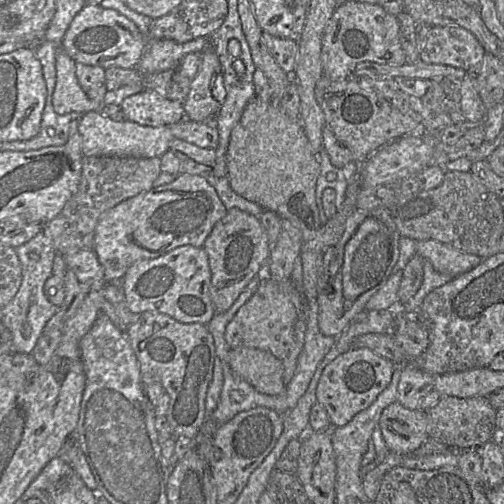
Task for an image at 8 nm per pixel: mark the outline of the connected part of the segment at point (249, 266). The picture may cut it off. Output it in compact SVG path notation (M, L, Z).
M237 208L228 210L214 226L204 242L203 249L208 255L211 271L210 296L216 313L230 309L249 282L267 269L271 252L260 220Z

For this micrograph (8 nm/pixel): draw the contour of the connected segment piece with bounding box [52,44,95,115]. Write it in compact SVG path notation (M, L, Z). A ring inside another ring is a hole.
M62 44L56 54L56 86L52 94L54 111L59 115L71 112L87 113L95 110L95 103L86 95L76 76L76 62L63 50Z

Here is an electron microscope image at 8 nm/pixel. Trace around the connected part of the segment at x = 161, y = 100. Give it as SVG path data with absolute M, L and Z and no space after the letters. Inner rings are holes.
M153 90L126 97L120 107L126 120L143 126L172 126L185 118L181 103L169 100Z

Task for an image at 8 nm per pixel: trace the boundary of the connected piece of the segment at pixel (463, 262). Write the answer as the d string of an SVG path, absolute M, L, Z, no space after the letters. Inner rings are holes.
M435 240L417 241L417 254L431 262L434 269L457 277L477 267L483 259L467 254Z

